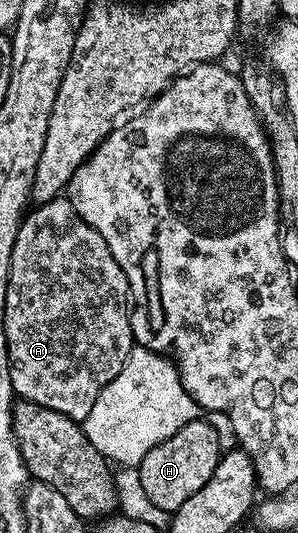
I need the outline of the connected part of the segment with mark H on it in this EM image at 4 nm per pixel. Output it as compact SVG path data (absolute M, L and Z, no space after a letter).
M199 419L180 427L176 435L164 439L164 443L152 445L148 455L144 455L142 462L136 467L140 475L140 484L144 486L144 495L171 515L185 503L216 471L218 461L222 458L224 450L218 432L209 420Z

